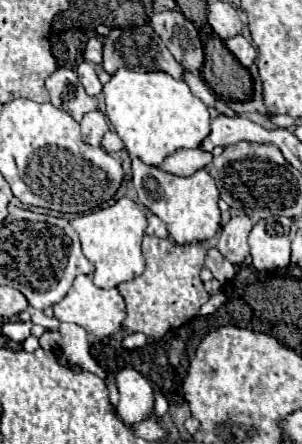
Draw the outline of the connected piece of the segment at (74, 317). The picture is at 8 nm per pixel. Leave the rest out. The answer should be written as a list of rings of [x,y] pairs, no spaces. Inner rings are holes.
[[[82,274],[74,280],[68,294],[58,304],[54,304],[54,318],[58,318],[60,322],[78,324],[96,338],[108,338],[122,330],[122,322],[126,318],[126,306],[124,306],[124,298],[116,288],[108,288],[108,290],[96,288],[92,276]]]

